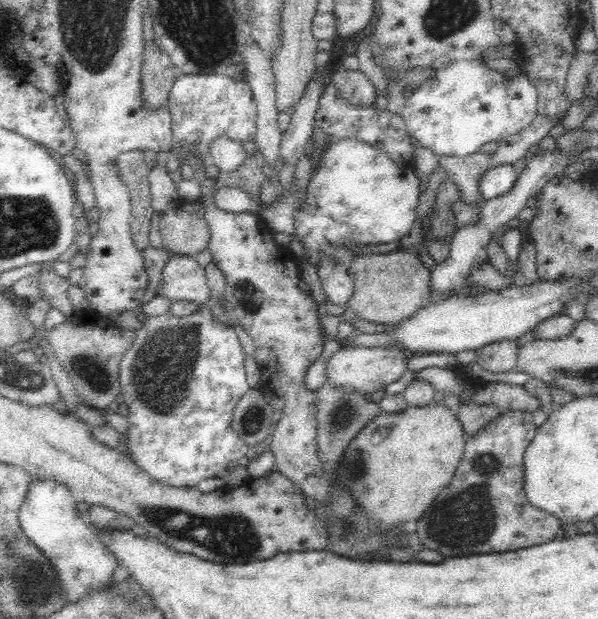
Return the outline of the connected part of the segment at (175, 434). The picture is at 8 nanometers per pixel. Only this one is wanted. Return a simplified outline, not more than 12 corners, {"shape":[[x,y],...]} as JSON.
{"shape":[[147,318],[120,362],[130,458],[197,487],[249,446],[234,328]]}

